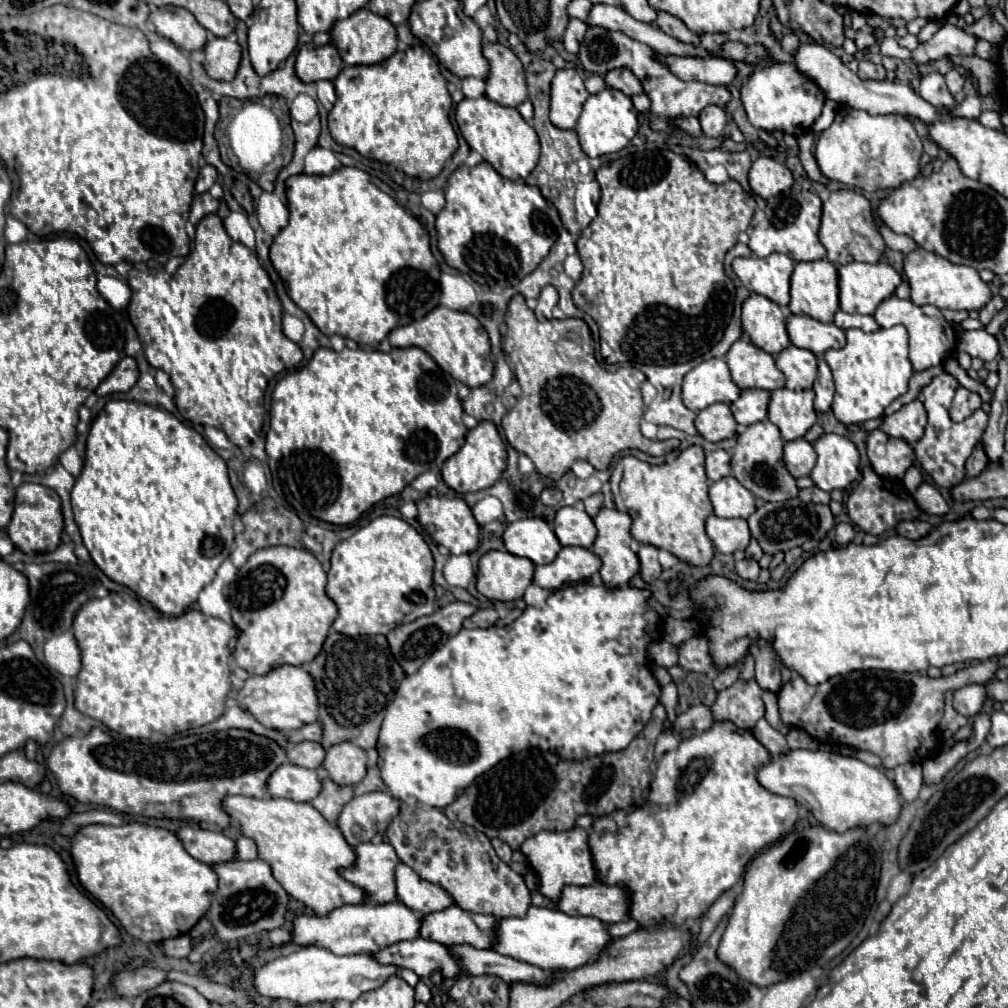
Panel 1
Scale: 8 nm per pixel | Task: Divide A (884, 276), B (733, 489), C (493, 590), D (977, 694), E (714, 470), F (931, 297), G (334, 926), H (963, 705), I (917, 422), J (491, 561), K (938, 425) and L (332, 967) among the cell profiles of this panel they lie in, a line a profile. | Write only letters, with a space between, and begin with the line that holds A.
A
B
C J
D H
E
F
G
I
K
L

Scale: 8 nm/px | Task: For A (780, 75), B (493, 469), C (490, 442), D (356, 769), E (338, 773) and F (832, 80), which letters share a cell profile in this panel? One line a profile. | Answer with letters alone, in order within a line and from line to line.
A
B C
D E
F

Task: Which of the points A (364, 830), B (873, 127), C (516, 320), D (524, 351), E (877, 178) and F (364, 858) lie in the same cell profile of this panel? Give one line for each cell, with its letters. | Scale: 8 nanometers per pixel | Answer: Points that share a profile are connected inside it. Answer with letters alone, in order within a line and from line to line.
A
B E
C D
F

